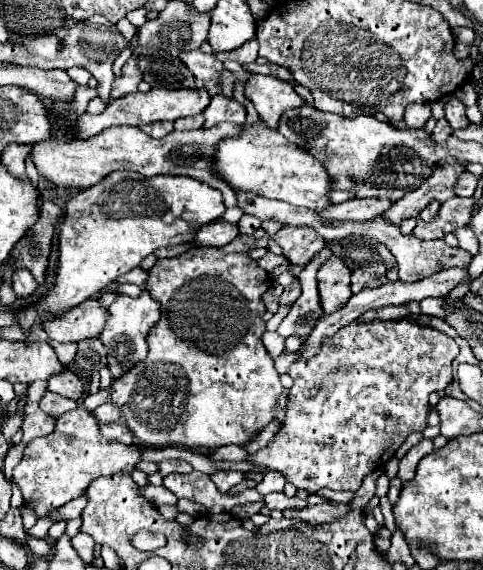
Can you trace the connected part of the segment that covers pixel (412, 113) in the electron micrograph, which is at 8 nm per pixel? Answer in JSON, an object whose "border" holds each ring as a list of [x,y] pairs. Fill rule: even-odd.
{"border":[[[428,102],[408,104],[406,114],[404,114],[404,122],[406,122],[406,126],[416,128],[416,126],[424,126],[430,116],[432,116],[432,108],[430,108]]]}

